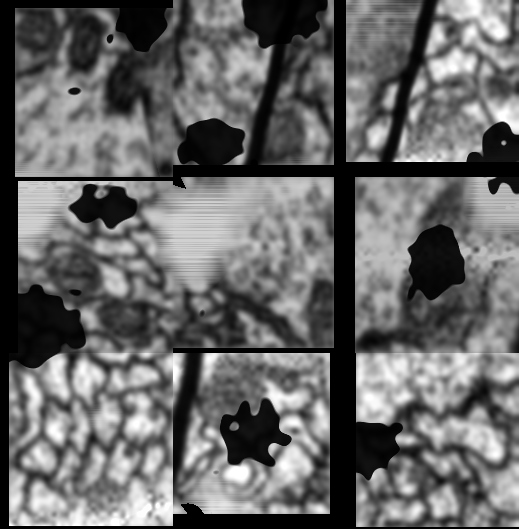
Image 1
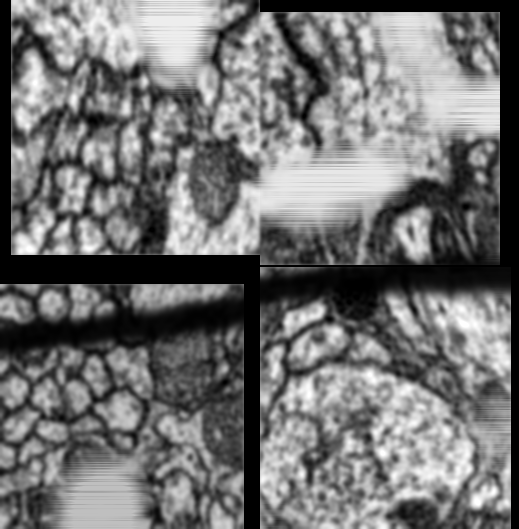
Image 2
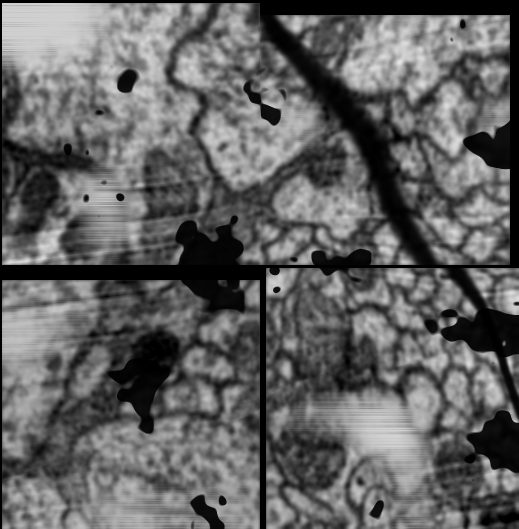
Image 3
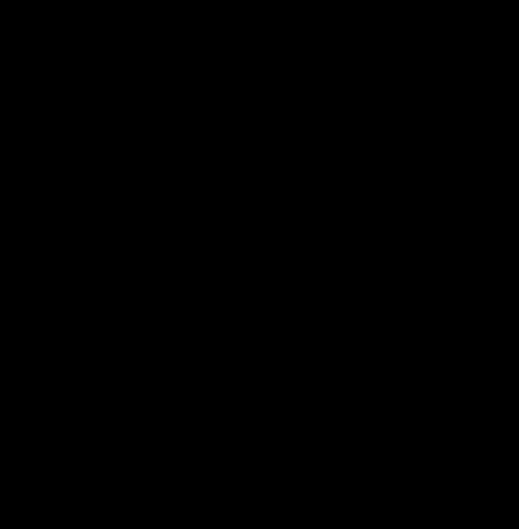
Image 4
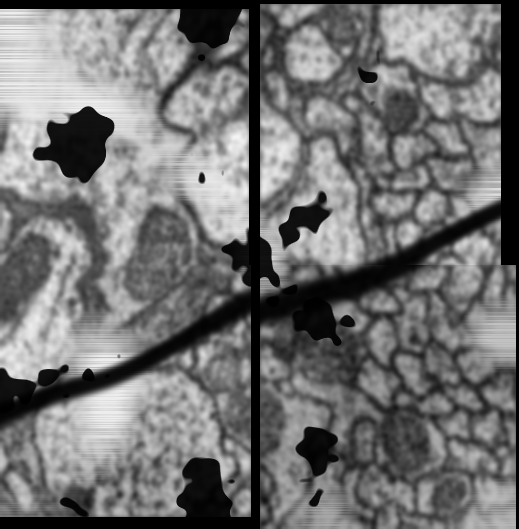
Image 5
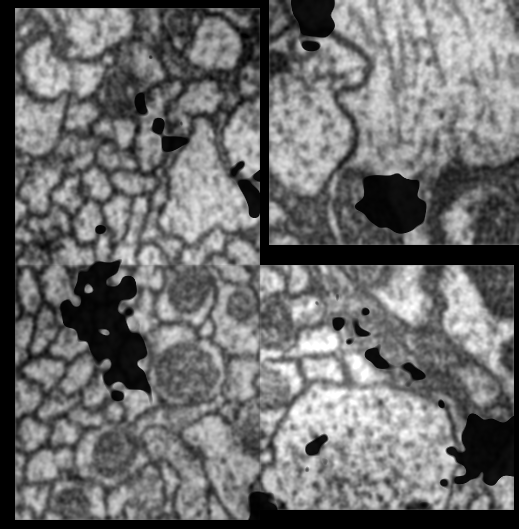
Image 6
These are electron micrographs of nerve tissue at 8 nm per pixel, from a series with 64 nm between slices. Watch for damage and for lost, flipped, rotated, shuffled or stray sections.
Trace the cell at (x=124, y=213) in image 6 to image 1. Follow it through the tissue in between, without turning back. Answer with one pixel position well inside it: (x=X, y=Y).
(x=51, y=367)

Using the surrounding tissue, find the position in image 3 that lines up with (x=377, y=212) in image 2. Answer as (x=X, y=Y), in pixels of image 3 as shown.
(x=124, y=176)

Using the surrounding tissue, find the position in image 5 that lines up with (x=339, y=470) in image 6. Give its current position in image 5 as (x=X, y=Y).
(x=154, y=450)

